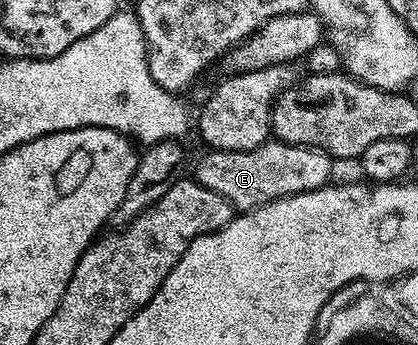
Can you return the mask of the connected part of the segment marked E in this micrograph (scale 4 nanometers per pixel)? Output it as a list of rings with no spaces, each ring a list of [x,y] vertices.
[[[269,139],[249,151],[211,149],[196,163],[193,177],[200,185],[209,187],[209,191],[217,191],[217,195],[229,199],[229,203],[235,206],[236,210],[246,211],[282,197],[322,189],[332,180],[332,160],[333,158],[322,149]]]

